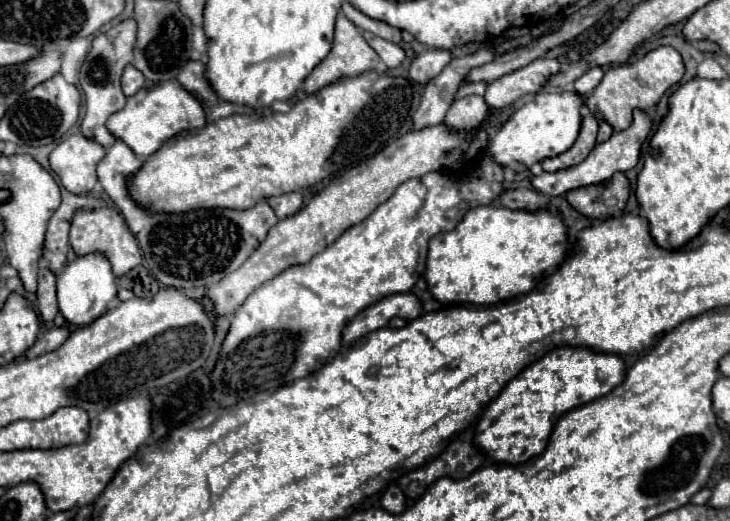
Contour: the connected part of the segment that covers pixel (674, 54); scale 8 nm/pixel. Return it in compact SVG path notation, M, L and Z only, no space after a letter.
M659 46L635 62L611 66L605 72L601 84L591 92L591 96L587 96L587 108L591 110L593 116L611 124L615 132L625 130L633 120L631 118L633 108L649 110L651 106L655 106L659 98L665 94L665 90L669 90L673 84L681 80L683 72L685 66L681 54L671 46Z

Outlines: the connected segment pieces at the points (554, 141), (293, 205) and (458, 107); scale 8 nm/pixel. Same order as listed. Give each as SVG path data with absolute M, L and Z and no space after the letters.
M537 92L535 96L523 100L521 106L513 110L513 114L491 134L489 138L489 154L501 168L511 168L513 172L525 172L535 162L557 156L569 150L581 128L579 108L583 98L573 92L553 94L553 92Z
M289 192L289 194L281 194L281 196L273 196L267 200L269 206L275 210L275 214L279 218L287 218L291 214L295 214L301 204L303 204L303 194L301 192Z
M465 96L465 98L453 102L443 124L449 130L471 134L475 130L475 126L479 126L485 120L485 116L487 116L487 106L485 106L483 96Z

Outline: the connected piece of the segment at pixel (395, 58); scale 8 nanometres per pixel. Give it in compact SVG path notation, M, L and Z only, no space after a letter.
M365 32L363 36L365 36L367 44L369 44L369 46L379 54L379 58L385 62L387 68L397 68L397 66L401 66L401 62L405 60L405 52L403 52L403 48L401 48L399 44L393 44L393 42L389 42L389 40L377 38L375 34L369 34L369 32Z

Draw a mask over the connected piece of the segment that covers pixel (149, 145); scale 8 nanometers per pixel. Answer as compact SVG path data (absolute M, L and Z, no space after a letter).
M175 80L157 84L155 88L143 88L135 96L127 98L125 108L107 118L107 130L121 142L125 142L139 160L145 160L161 148L161 144L181 130L205 126L205 112L197 98L187 90L181 90Z

